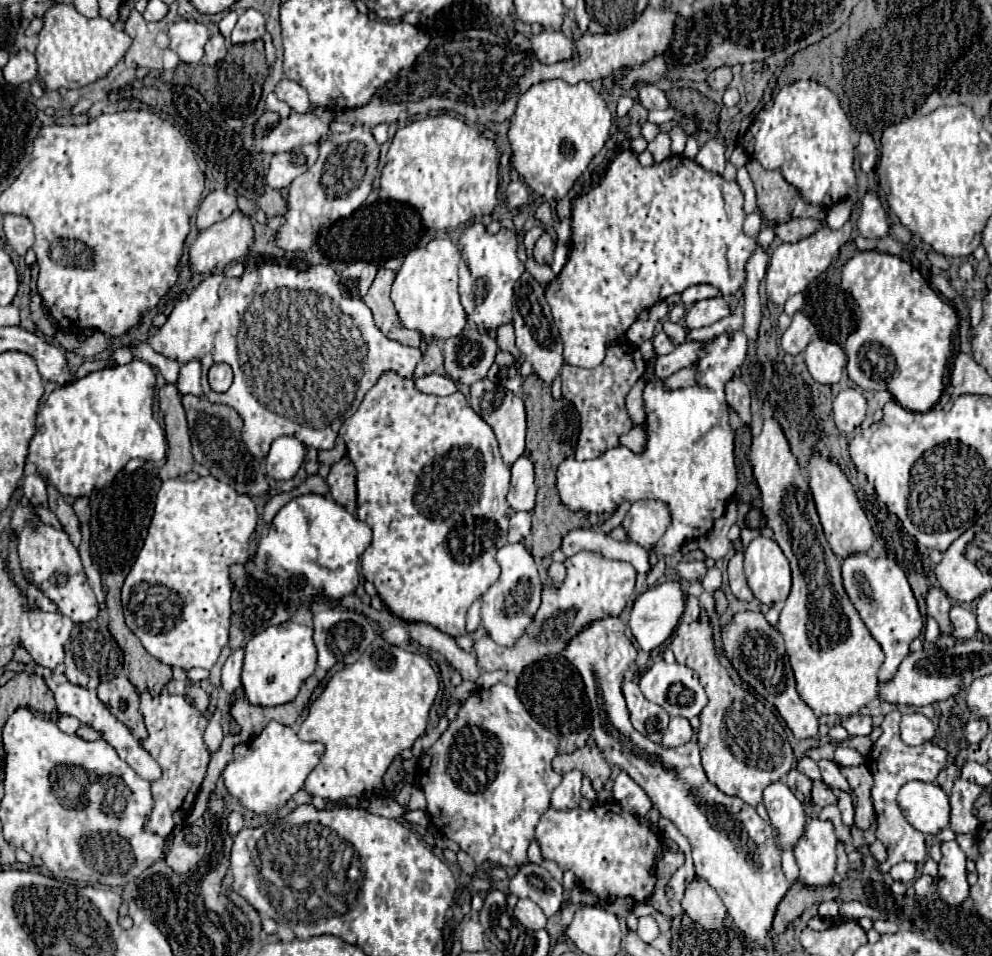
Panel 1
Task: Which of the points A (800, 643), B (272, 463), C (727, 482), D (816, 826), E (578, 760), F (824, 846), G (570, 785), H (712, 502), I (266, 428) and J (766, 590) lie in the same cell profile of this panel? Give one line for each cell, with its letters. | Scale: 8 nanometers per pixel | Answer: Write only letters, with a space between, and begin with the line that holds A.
A
B
C H
D F
E
G
I
J

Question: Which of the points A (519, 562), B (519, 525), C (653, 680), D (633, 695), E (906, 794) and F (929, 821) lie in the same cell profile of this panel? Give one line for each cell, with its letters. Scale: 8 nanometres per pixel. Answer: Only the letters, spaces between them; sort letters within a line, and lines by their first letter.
A
B
C
D
E F

